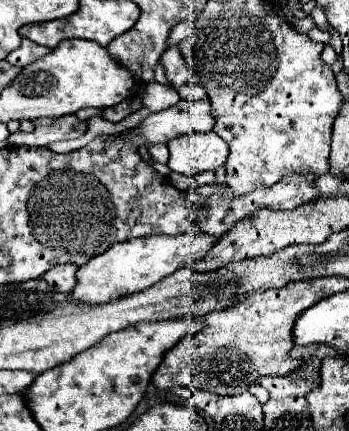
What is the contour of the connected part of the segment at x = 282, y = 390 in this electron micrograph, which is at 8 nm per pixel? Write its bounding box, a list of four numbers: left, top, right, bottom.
[258,360,318,400]

